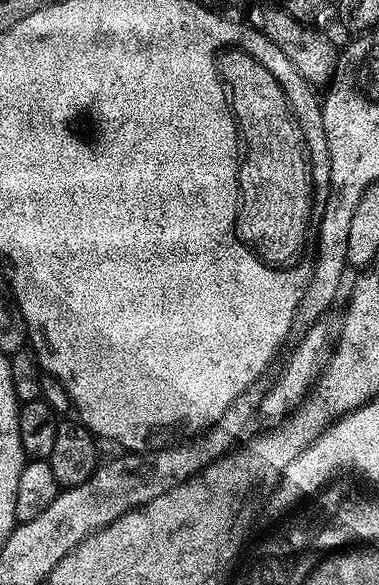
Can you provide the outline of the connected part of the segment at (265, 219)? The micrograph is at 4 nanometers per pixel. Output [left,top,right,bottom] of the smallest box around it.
[216,50,314,266]

